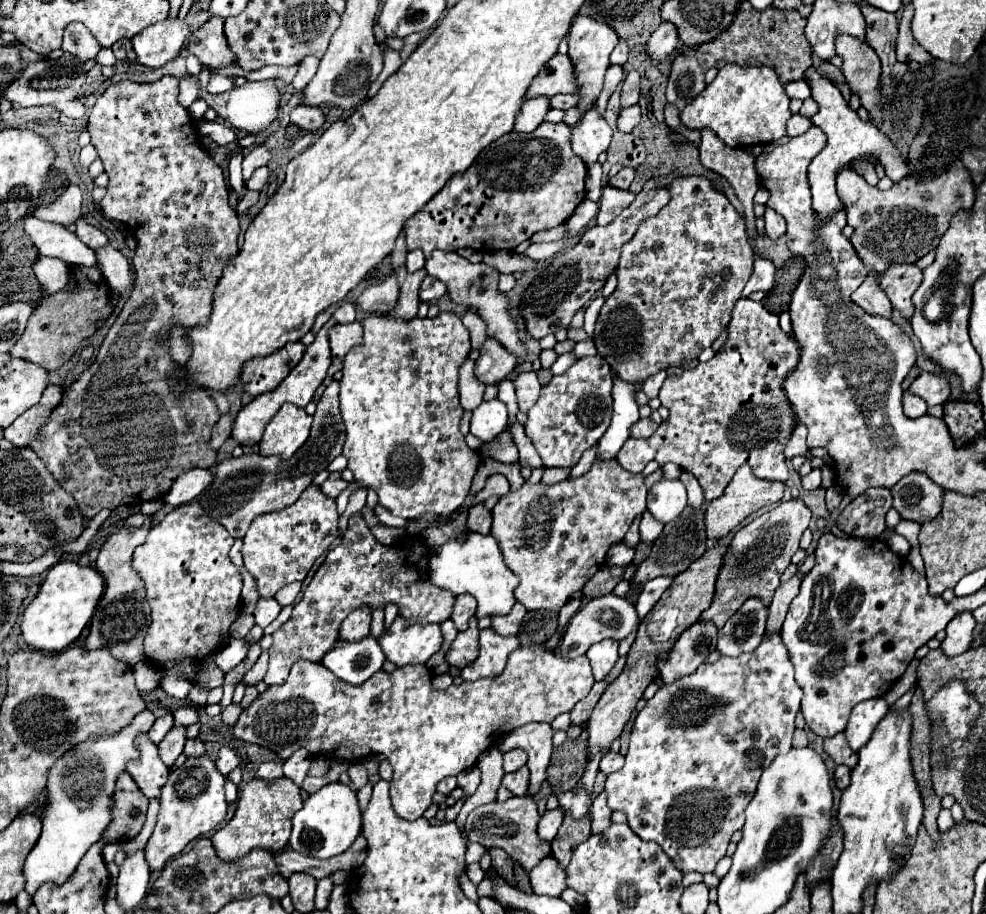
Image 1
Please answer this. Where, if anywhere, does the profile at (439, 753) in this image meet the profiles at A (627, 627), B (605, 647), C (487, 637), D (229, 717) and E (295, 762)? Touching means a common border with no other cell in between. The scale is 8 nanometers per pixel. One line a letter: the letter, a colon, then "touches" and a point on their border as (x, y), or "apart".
A: touches (573, 658)
B: touches (590, 667)
C: touches (496, 674)
D: touches (237, 718)
E: touches (297, 749)

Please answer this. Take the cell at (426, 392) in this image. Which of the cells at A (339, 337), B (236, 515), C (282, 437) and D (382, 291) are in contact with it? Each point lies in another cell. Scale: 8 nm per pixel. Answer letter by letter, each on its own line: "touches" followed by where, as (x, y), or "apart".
A: touches (353, 346)
B: touches (341, 417)
C: apart
D: touches (373, 313)

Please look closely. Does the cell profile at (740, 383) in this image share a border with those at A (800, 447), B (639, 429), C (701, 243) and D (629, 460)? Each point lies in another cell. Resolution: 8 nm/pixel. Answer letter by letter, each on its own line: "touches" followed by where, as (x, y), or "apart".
A: touches (788, 440)
B: touches (653, 431)
C: touches (731, 311)
D: touches (652, 447)

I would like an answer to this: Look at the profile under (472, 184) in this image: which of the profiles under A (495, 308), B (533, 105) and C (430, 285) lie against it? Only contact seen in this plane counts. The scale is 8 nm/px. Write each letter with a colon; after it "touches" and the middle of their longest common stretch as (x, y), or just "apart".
A: touches (440, 250)
B: touches (528, 132)
C: apart

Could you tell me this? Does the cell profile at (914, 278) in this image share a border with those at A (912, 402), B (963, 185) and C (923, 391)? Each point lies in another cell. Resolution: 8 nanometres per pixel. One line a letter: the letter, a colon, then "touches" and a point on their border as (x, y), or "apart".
A: apart
B: touches (896, 263)
C: apart

